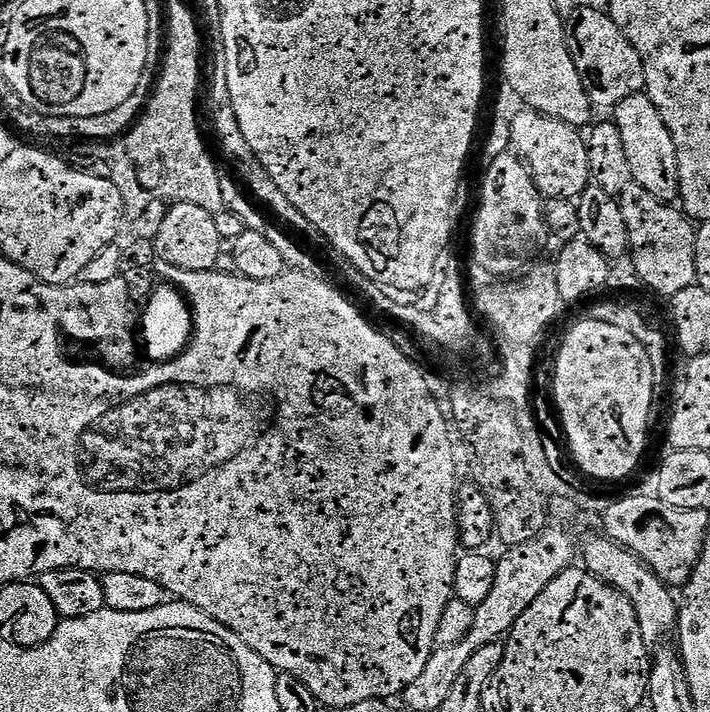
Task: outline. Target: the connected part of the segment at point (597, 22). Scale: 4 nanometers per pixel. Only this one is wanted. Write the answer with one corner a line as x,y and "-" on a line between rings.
580,8
576,16
567,17
566,24
577,70
581,72
589,98
597,109
615,109
616,104
622,102
622,98
630,98
634,94
645,91
646,61
642,53
628,41
628,35
623,27
613,20
607,11

